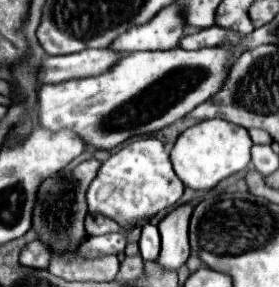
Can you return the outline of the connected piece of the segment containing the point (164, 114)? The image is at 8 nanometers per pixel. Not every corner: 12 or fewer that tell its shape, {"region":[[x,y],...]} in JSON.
{"region":[[228,52],[46,56],[38,124],[110,150],[216,94]]}

